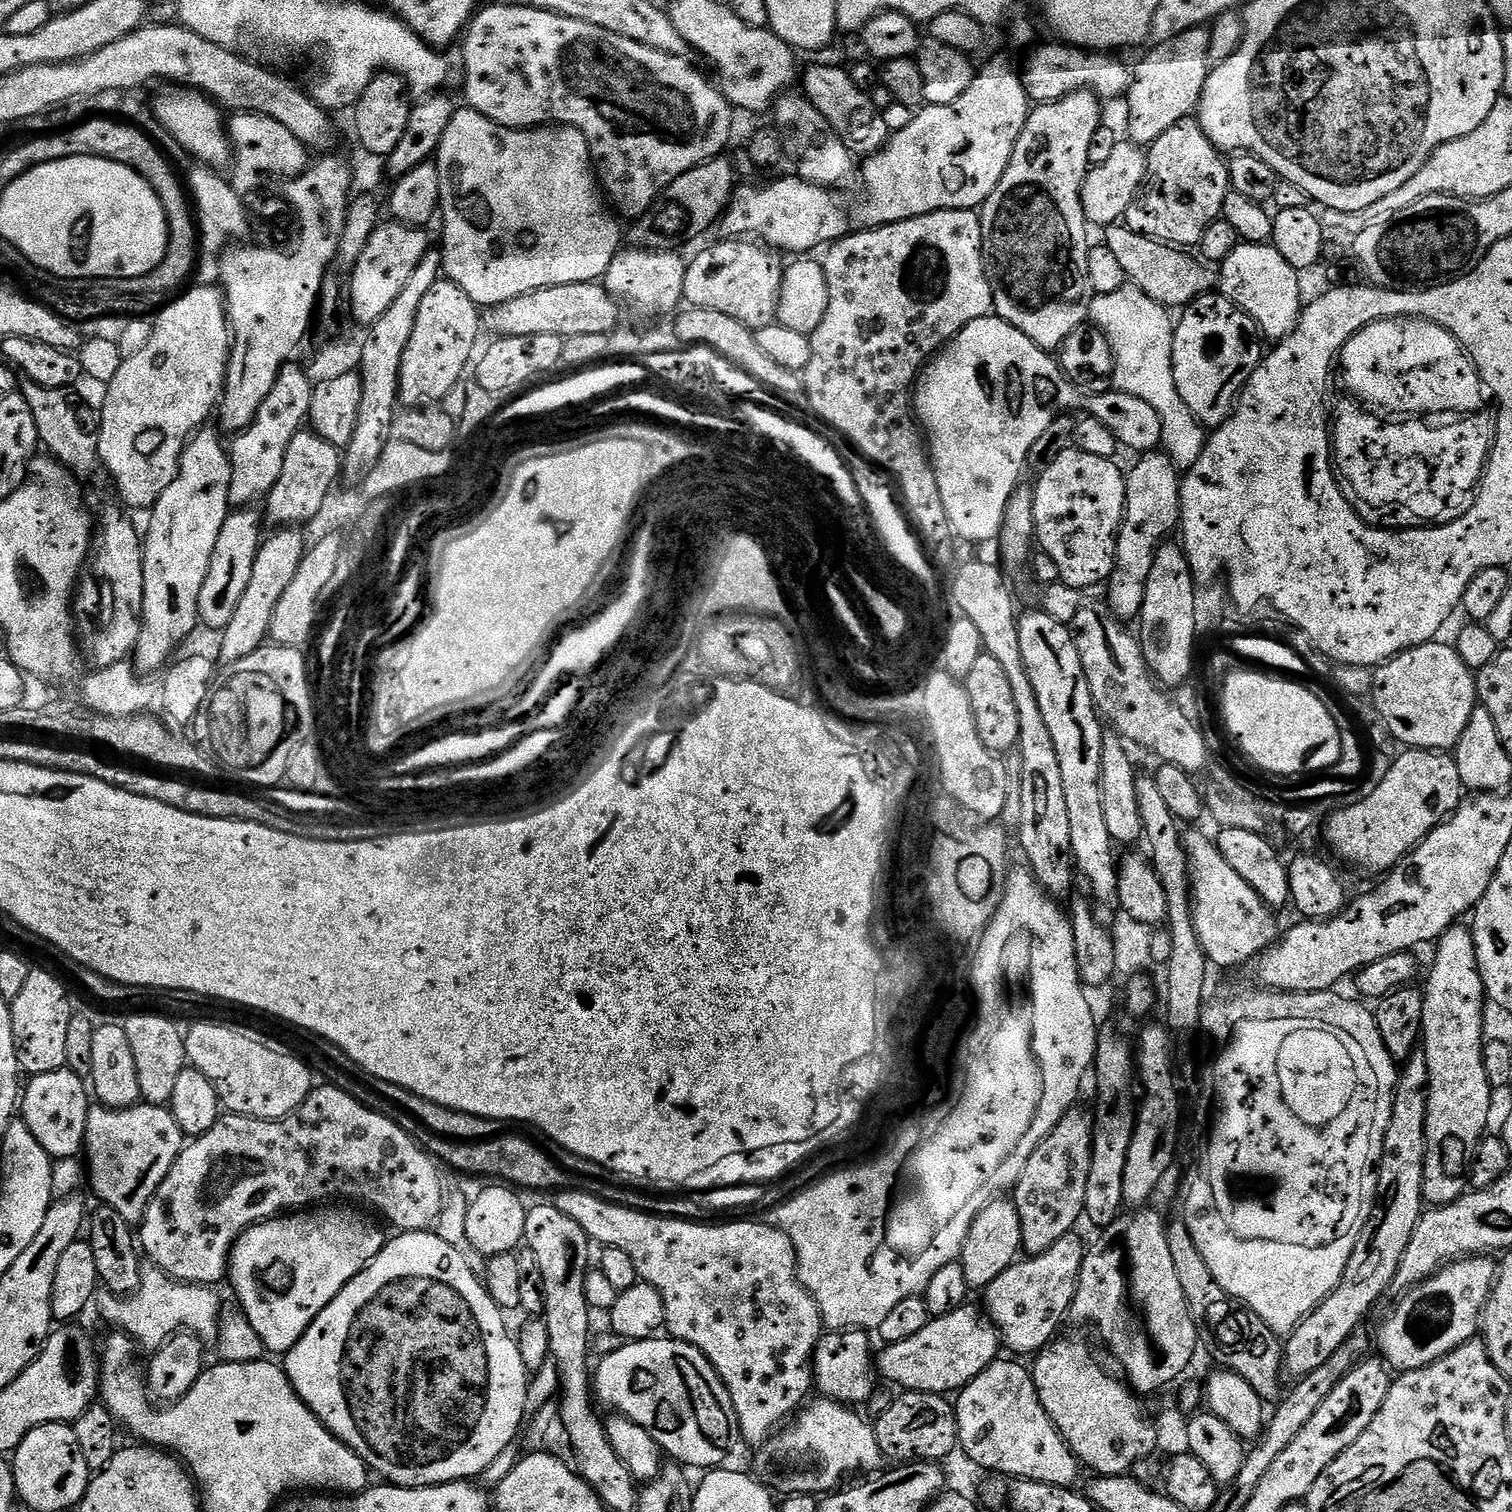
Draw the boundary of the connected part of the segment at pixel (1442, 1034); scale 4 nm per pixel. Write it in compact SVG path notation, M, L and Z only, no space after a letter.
M1457 922L1453 928L1441 934L1435 948L1436 961L1433 962L1432 969L1428 972L1428 981L1422 984L1424 1005L1422 1006L1422 1022L1420 1026L1422 1029L1422 1054L1426 1058L1426 1068L1428 1070L1426 1146L1424 1147L1424 1199L1429 1205L1439 1206L1460 1199L1466 1191L1466 1181L1470 1176L1472 1160L1476 1156L1476 1150L1480 1147L1481 1140L1483 1140L1486 1135L1486 1129L1484 1129L1484 1127L1487 1126L1488 1115L1492 1112L1492 1095L1494 1095L1494 1089L1490 1082L1490 1078L1486 1074L1486 1066L1484 1065L1484 1046L1486 1043L1486 1035L1484 1036L1484 1004L1486 1005L1486 997L1484 995L1484 983L1482 982L1482 974L1478 966L1478 958L1476 957L1476 947L1474 946L1472 933L1465 925L1463 928L1463 923Z

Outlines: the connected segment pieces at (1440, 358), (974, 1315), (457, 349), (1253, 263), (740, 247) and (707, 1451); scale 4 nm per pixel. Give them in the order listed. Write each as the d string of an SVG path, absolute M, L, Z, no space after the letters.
M1397 318L1395 320L1375 320L1375 322L1373 322L1372 324L1367 324L1367 326L1364 327L1362 330L1358 330L1358 334L1354 334L1350 338L1350 342L1346 342L1346 346L1344 347L1343 350L1340 351L1340 354L1338 357L1338 368L1339 368L1339 371L1340 371L1340 368L1342 371L1344 371L1344 384L1346 387L1349 388L1350 391L1353 392L1353 393L1352 392L1349 392L1349 393L1351 393L1351 395L1355 397L1355 399L1359 401L1361 405L1371 406L1373 409L1376 409L1376 410L1381 410L1380 408L1385 408L1385 410L1388 412L1408 412L1404 414L1411 414L1413 417L1416 417L1416 418L1432 418L1428 416L1436 416L1439 414L1439 412L1456 412L1452 414L1475 414L1481 411L1481 409L1485 407L1484 392L1486 396L1486 388L1485 388L1485 385L1481 381L1480 375L1478 374L1478 370L1472 364L1472 357L1469 356L1467 352L1465 352L1464 347L1460 345L1458 341L1455 340L1455 338L1452 337L1450 333L1448 333L1447 330L1445 330L1442 326L1438 326L1434 322L1430 322L1429 320L1425 320L1423 318Z
M975 1303L963 1304L954 1314L934 1316L918 1334L903 1342L884 1344L878 1352L878 1372L904 1392L938 1392L956 1394L968 1385L986 1366L1001 1355L1000 1331Z
M436 280L426 298L422 298L418 322L414 322L414 334L410 334L406 354L402 354L400 404L435 405L450 394L455 384L465 379L464 371L467 368L469 371L470 361L477 351L476 339L480 336L480 328L482 332L482 312L470 294L466 294L466 290L462 290L453 280Z
M1241 242L1219 265L1219 295L1233 300L1255 322L1257 329L1272 342L1279 342L1294 330L1302 311L1301 273L1271 243Z
M748 238L721 241L687 261L685 301L693 308L718 310L718 314L727 314L734 322L742 322L742 326L753 330L770 326L776 320L785 261L780 261L773 249Z
M653 1338L621 1343L600 1365L594 1368L594 1396L601 1405L609 1404L619 1415L630 1418L651 1432L654 1442L673 1461L692 1468L720 1470L742 1448L738 1414L730 1390L718 1378L714 1366L694 1346L671 1338Z

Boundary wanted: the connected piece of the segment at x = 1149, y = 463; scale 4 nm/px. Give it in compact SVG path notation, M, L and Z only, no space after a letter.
M1163 451L1145 452L1139 457L1140 460L1133 466L1132 472L1126 476L1126 510L1124 521L1118 534L1118 546L1116 547L1116 561L1112 577L1108 579L1108 595L1106 603L1112 613L1121 621L1135 621L1142 610L1144 601L1144 583L1150 578L1150 566L1154 566L1154 554L1160 545L1169 539L1172 531L1177 531L1180 522L1180 486L1182 483L1181 473L1172 464L1172 459Z

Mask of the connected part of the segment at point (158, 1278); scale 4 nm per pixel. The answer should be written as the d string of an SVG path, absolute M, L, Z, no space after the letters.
M148 1266L141 1271L140 1287L130 1296L116 1296L107 1290L97 1291L94 1308L100 1311L100 1316L108 1324L113 1324L113 1329L119 1330L123 1335L129 1336L141 1349L155 1350L161 1348L171 1336L181 1330L187 1330L201 1342L215 1342L218 1338L218 1318L220 1317L221 1297L216 1297L217 1289L203 1284L181 1284L172 1279L160 1268Z

